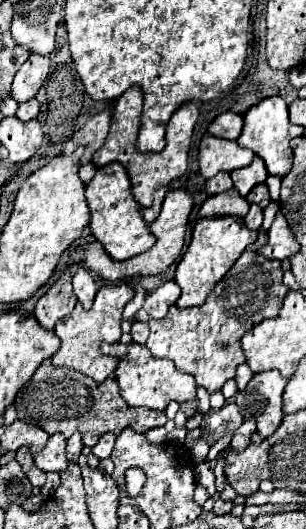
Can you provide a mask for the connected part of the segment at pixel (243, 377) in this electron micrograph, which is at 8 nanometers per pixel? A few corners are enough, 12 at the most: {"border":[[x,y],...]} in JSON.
{"border":[[241,364],[235,374],[237,388],[243,390],[253,372],[247,364]]}

